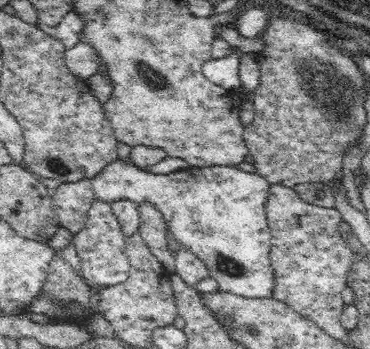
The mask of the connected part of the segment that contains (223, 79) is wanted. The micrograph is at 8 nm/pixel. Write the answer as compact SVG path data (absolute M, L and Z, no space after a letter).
M230 48L226 57L206 61L201 68L201 73L207 81L225 87L226 90L237 92L241 83L242 55L243 52L239 48Z

